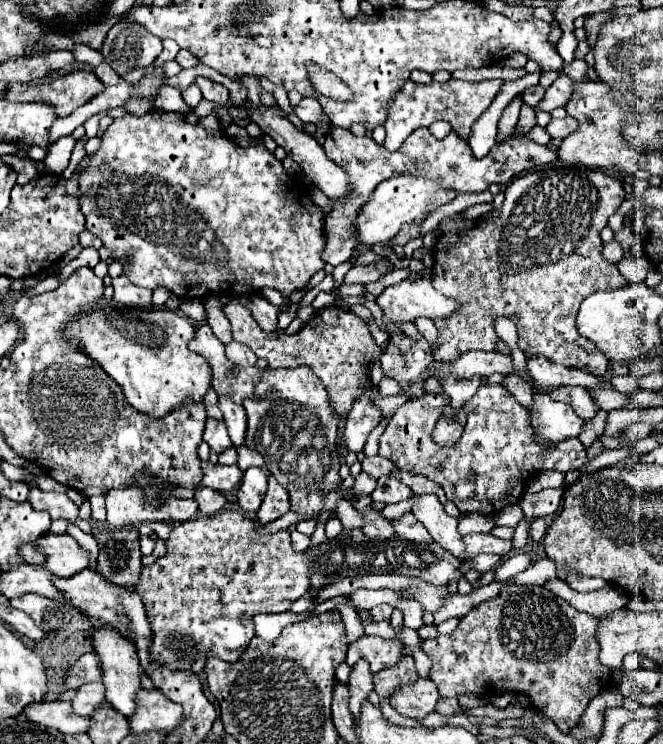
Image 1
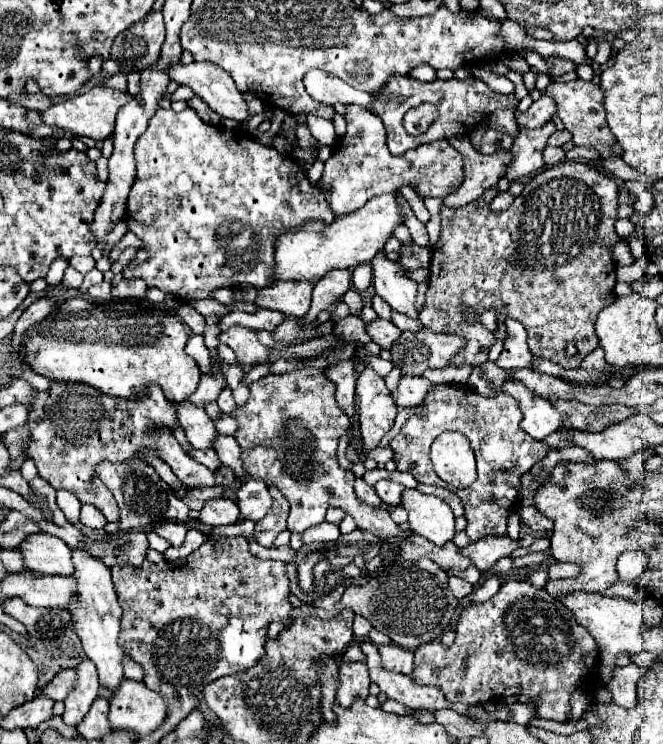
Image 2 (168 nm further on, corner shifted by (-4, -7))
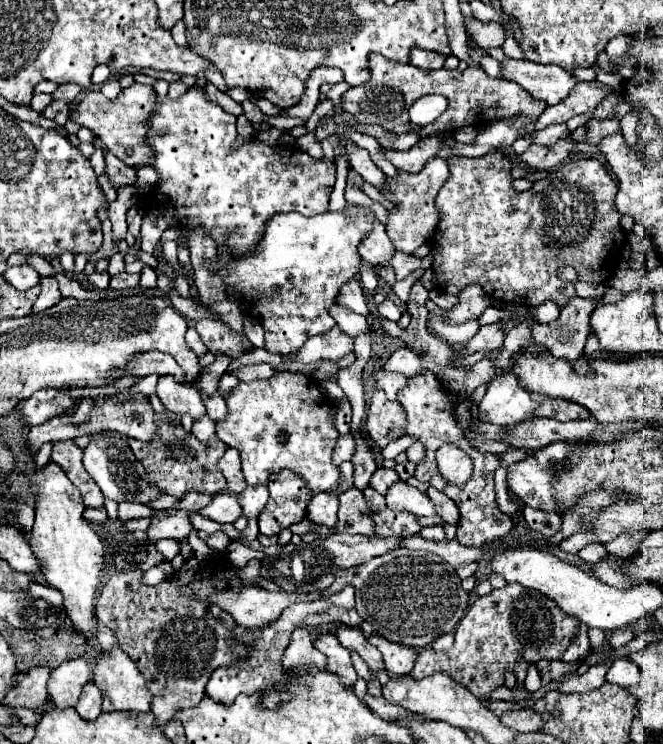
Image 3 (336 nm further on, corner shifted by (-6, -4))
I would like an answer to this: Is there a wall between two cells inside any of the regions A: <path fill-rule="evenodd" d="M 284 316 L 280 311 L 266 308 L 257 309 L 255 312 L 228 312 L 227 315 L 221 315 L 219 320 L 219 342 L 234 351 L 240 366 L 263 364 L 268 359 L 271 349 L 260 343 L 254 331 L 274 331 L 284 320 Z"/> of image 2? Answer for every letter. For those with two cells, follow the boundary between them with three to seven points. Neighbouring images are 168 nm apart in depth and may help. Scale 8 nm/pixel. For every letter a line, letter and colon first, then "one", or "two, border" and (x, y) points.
A: two, border (254, 330), (236, 324), (225, 328), (221, 332)

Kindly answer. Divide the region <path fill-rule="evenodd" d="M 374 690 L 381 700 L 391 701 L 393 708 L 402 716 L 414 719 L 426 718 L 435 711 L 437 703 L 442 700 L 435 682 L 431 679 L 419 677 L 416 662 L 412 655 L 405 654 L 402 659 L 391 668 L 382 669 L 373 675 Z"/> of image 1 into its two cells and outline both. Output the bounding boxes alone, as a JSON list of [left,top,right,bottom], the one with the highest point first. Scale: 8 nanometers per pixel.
[[373,654,418,700],[391,677,441,720]]

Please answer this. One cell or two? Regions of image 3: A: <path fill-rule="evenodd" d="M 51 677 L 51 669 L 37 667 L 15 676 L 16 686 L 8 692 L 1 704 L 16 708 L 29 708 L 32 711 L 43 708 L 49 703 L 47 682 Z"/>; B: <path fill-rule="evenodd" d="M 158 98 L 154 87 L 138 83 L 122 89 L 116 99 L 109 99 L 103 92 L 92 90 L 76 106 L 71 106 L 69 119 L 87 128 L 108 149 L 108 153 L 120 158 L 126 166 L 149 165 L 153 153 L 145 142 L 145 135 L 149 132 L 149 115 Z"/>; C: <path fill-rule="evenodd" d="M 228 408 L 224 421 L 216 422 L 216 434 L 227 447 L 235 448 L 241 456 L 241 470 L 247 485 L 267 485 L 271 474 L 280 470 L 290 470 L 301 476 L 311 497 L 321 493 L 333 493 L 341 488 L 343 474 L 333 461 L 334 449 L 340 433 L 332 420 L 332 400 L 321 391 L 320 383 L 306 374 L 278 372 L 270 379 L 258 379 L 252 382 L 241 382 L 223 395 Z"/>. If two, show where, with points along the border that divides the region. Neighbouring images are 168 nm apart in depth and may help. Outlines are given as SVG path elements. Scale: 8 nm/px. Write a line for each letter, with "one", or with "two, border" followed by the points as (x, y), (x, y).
A: one
B: one
C: one

